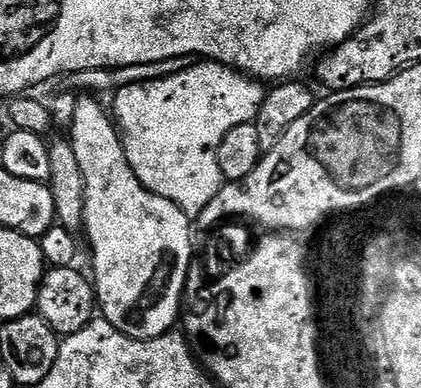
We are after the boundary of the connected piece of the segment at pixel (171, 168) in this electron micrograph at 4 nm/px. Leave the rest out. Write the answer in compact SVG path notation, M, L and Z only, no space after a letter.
M204 59L199 63L190 63L174 75L130 83L115 90L110 109L122 134L126 159L134 175L138 175L138 179L154 195L170 199L170 203L177 205L188 218L196 219L226 183L222 167L218 167L216 158L218 147L222 147L222 139L226 139L226 134L234 131L234 127L255 122L264 102L265 92L265 86L255 77L239 73L228 65L219 65L216 61Z

